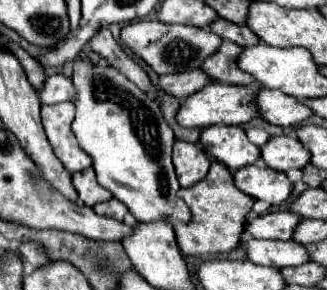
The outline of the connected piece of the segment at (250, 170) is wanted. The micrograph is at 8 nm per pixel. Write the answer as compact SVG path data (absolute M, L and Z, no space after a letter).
M251 164L239 168L233 174L233 180L241 192L247 192L249 196L265 200L269 204L285 202L293 190L293 184L283 172L277 172L263 164Z

